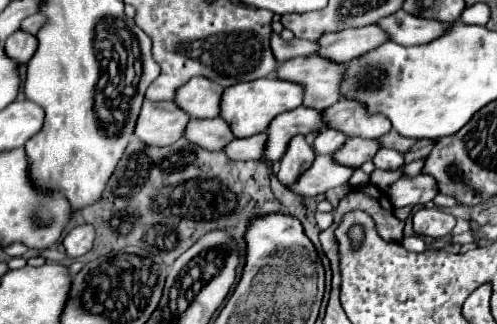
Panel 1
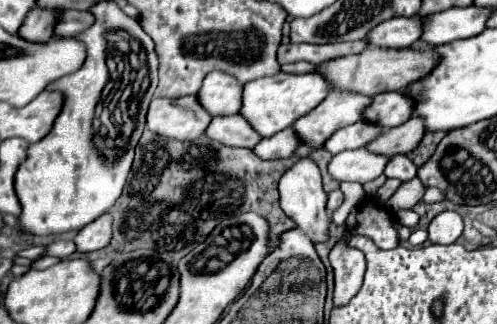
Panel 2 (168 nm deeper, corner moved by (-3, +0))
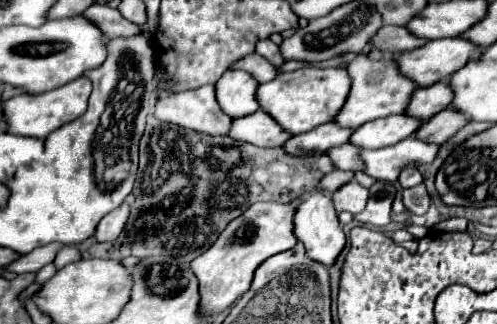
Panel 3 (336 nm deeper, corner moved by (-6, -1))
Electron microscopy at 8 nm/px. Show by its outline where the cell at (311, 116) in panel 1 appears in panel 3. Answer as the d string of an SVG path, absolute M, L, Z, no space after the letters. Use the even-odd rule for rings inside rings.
M359 53L355 57L355 61L351 61L347 71L349 71L349 77L351 77L351 91L347 95L345 105L341 107L341 111L335 117L335 123L339 127L355 129L355 127L359 127L367 121L405 111L407 97L411 97L411 91L415 89L415 83L407 81L399 73L393 57L387 57L387 59L381 59L381 61L371 61L363 53ZM399 109L403 109L403 111L399 111ZM343 119L361 119L361 121L343 121Z

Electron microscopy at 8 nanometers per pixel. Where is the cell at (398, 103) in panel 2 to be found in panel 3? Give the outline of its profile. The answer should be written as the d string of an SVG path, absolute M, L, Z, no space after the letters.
M439 81L431 87L417 87L409 99L405 113L409 117L427 121L437 111L447 109L449 103L451 103L451 89L447 87L445 81Z

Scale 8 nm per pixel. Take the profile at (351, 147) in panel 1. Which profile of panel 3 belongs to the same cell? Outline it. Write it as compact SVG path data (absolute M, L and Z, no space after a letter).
M449 107L439 111L437 115L433 115L431 119L423 121L421 127L415 131L415 139L423 141L423 143L435 143L441 145L445 143L451 135L457 133L457 129L461 129L467 123L467 119L463 119L463 115L459 115L457 111L451 111Z

